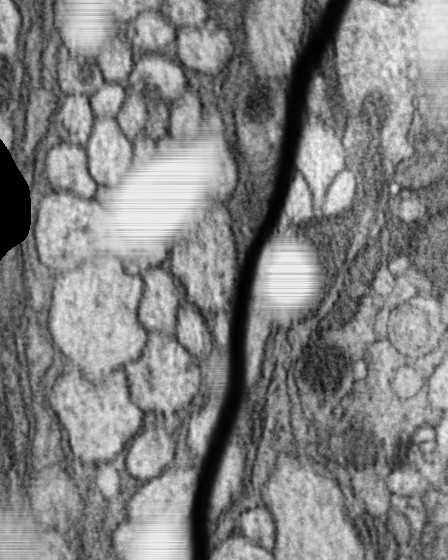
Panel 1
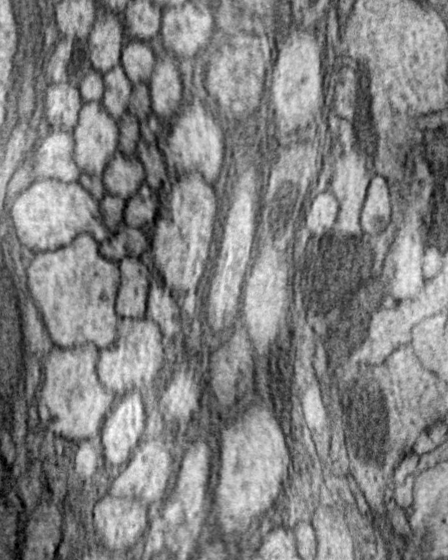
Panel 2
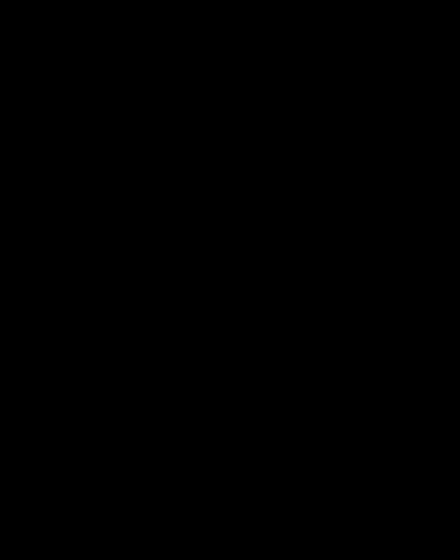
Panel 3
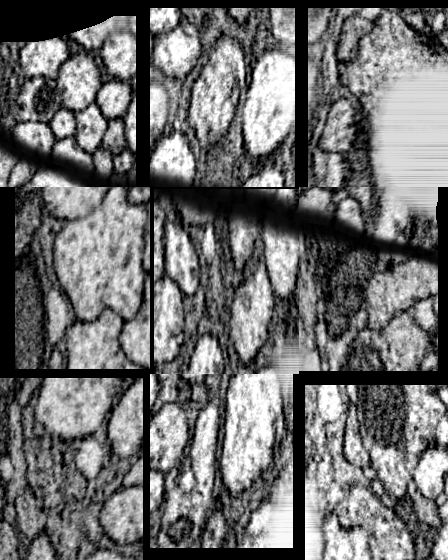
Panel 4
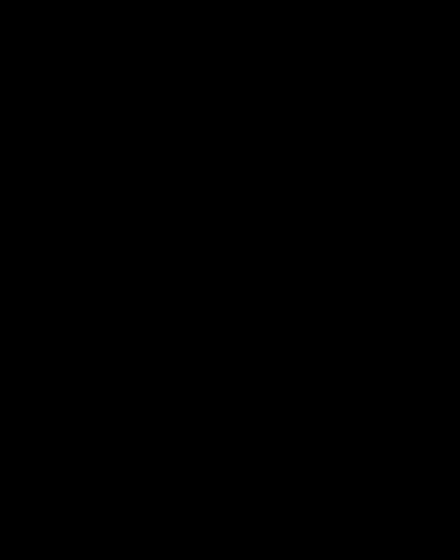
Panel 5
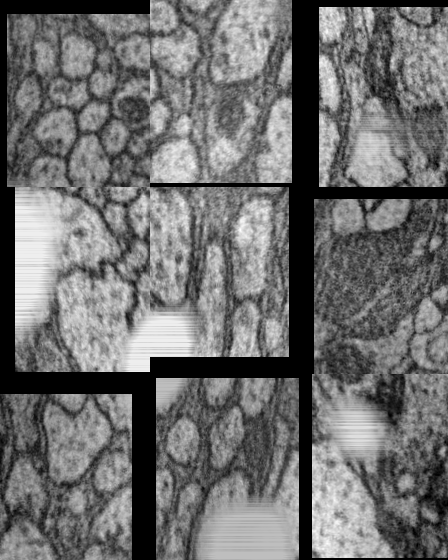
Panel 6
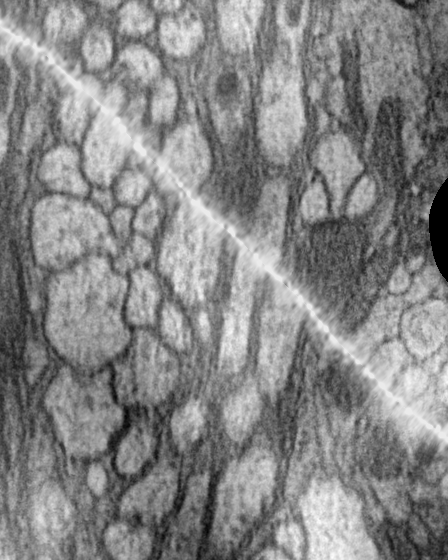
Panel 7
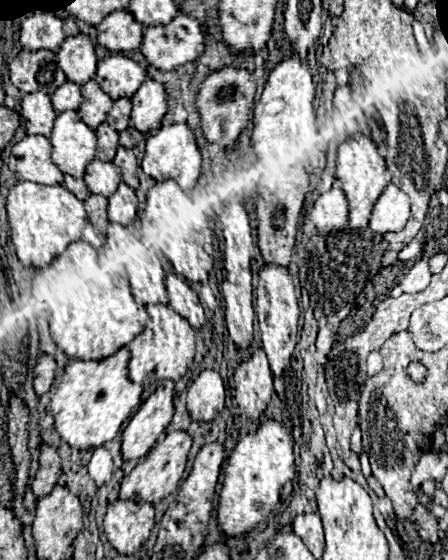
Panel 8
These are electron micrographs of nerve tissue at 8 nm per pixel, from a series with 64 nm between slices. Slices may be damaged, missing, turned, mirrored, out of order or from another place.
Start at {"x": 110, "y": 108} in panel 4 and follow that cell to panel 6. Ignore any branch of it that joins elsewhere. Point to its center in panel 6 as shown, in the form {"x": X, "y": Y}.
{"x": 142, "y": 103}

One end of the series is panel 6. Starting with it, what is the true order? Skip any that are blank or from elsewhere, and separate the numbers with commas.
6, 1, 7, 8, 2, 4

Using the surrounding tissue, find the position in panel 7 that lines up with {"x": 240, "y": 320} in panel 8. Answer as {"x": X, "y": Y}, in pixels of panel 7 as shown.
{"x": 235, "y": 336}

